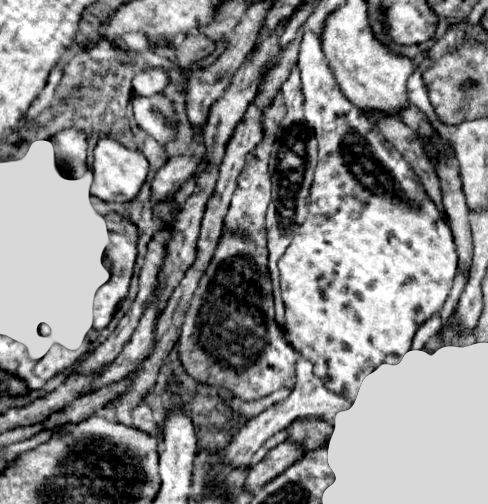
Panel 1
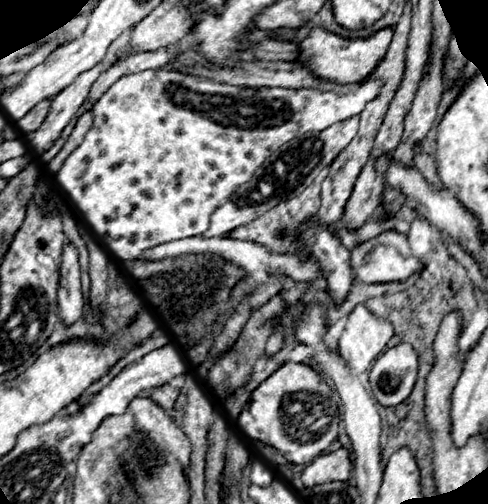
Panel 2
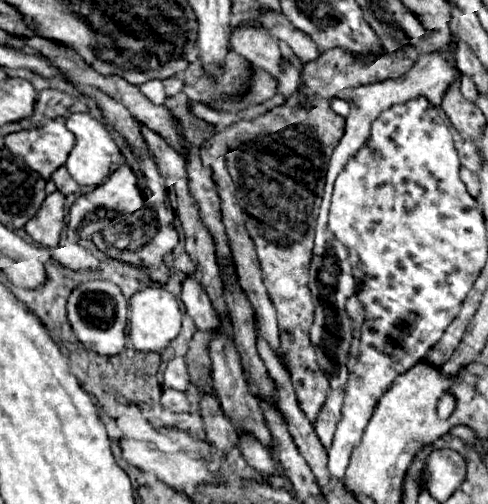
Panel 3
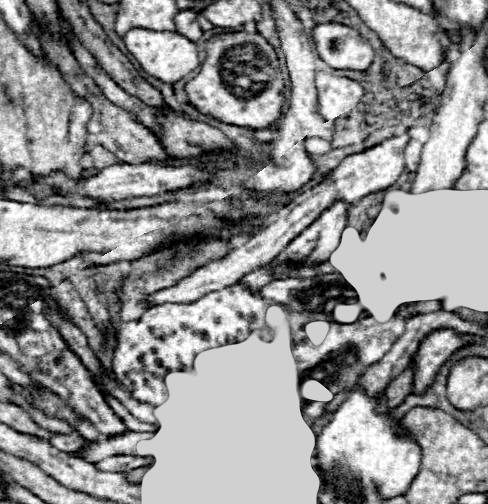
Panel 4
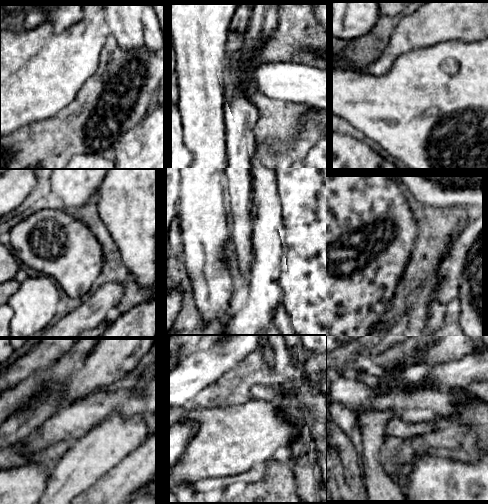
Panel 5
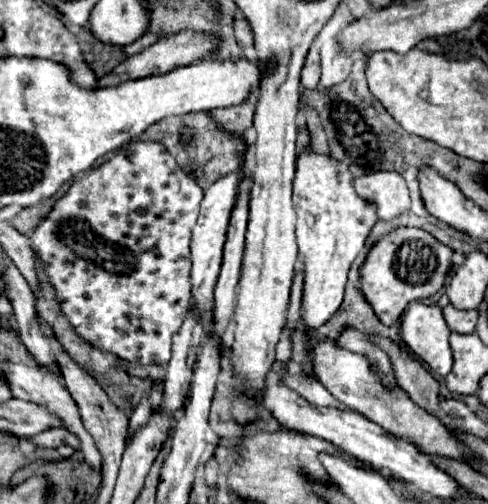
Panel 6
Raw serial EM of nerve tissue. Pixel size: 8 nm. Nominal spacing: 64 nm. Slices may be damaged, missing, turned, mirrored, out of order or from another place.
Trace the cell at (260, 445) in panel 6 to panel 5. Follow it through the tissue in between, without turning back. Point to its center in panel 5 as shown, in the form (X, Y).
(231, 439)

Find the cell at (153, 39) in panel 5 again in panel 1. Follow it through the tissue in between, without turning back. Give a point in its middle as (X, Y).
(152, 80)

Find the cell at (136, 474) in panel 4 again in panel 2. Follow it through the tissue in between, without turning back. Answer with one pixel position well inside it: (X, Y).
(32, 120)

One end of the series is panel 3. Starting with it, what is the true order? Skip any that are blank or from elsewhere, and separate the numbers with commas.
3, 1, 2, 4, 6, 5

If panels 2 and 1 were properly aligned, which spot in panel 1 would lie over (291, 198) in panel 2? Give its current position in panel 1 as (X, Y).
(267, 172)

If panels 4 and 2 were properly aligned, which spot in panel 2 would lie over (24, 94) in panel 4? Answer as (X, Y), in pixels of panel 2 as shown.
(137, 492)

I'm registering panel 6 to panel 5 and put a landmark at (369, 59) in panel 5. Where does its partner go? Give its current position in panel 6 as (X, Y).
(106, 68)

